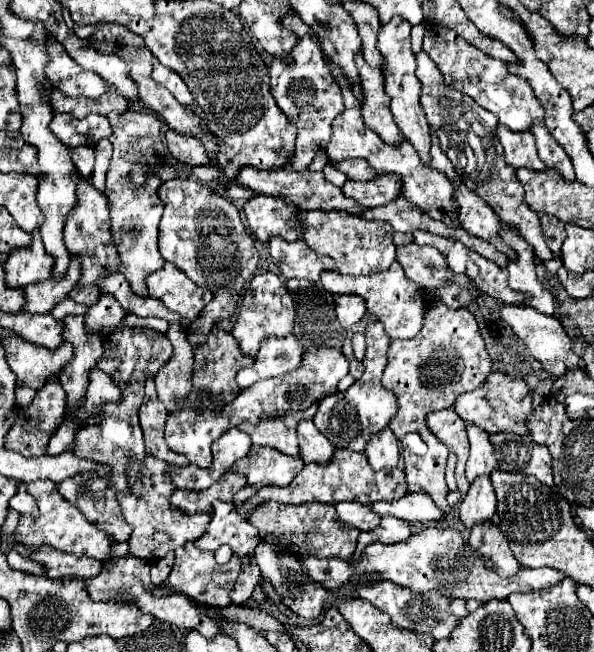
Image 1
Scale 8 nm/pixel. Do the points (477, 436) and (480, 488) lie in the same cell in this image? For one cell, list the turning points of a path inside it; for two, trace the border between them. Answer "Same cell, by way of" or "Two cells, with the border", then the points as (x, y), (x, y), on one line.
Two cells, with the border (471, 482), (473, 482), (478, 476), (481, 475), (490, 476)

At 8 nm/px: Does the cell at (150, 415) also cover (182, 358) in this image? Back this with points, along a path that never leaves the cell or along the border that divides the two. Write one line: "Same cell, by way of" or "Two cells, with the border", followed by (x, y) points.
Two cells, with the border (154, 378), (159, 399), (165, 404), (165, 407), (168, 410), (170, 410), (171, 413)

